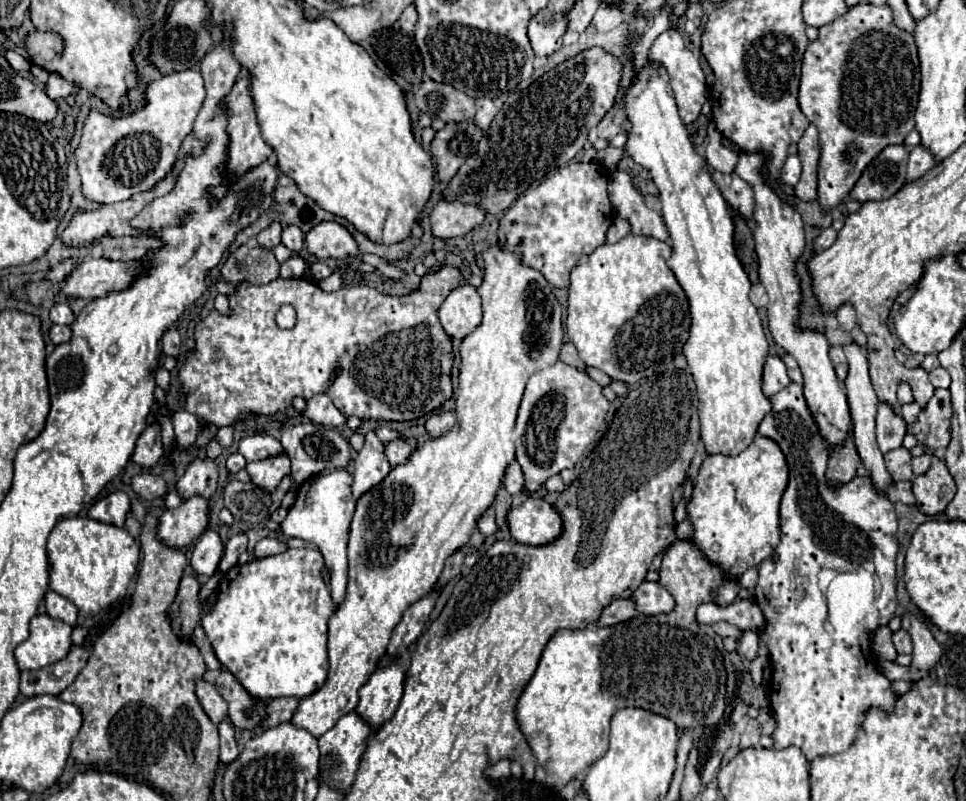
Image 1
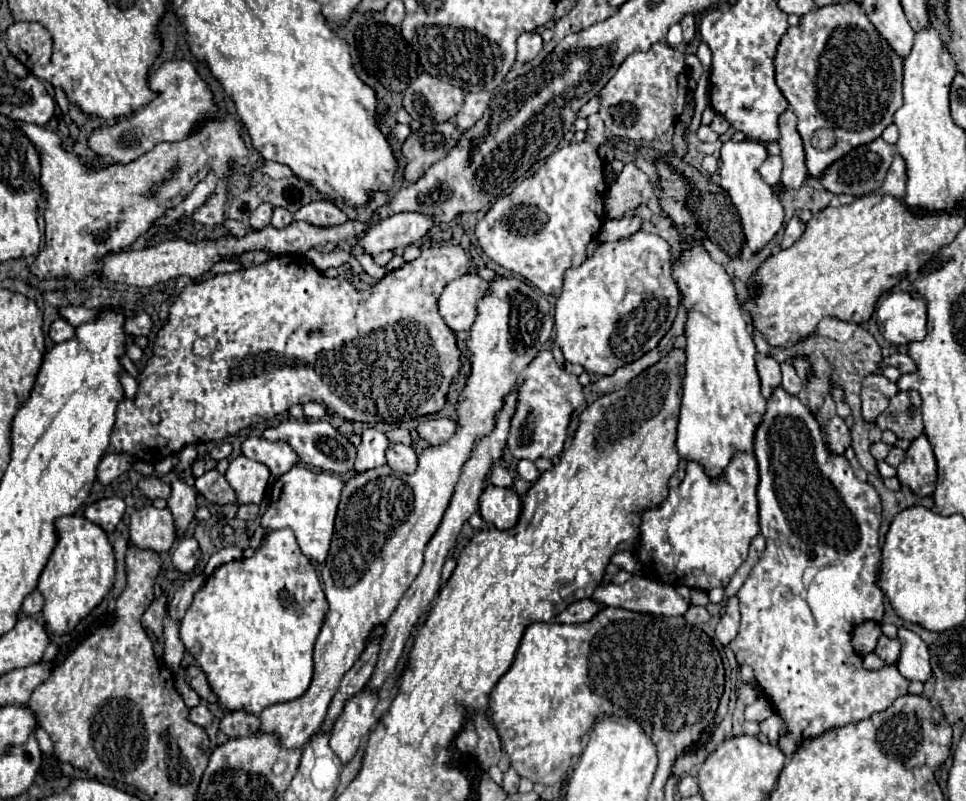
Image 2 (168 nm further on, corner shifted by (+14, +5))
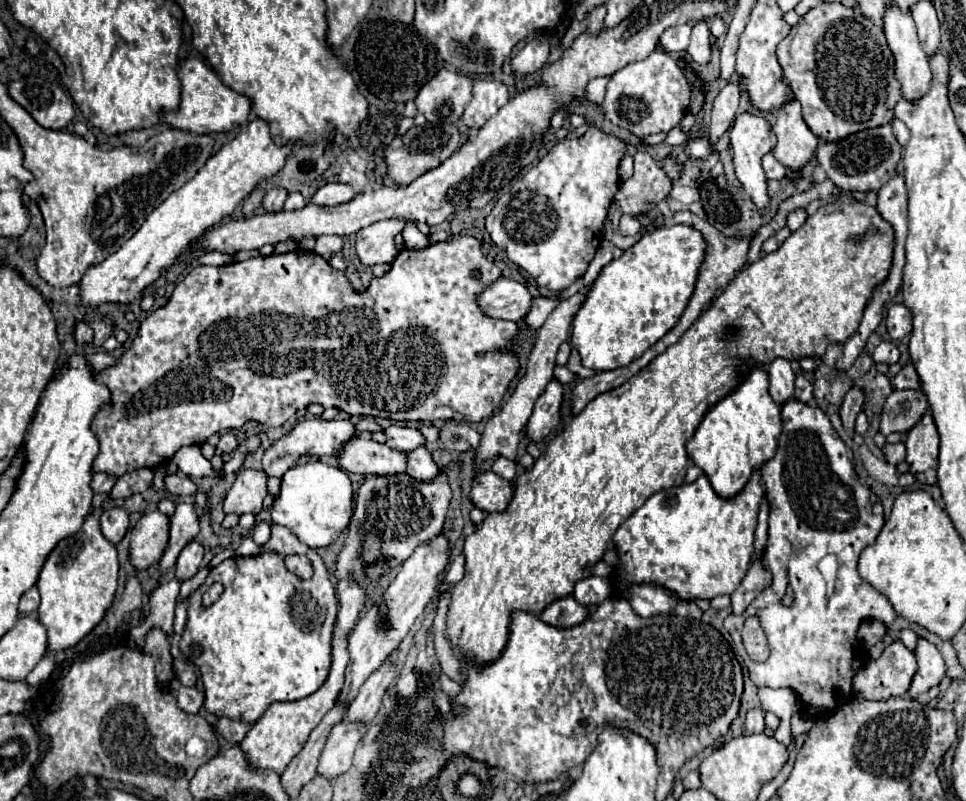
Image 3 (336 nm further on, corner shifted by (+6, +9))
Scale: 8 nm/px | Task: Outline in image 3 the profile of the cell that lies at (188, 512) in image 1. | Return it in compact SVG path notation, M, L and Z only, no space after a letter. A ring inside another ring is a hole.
M158 510L144 514L138 520L130 538L130 564L136 570L146 570L160 560L168 544L168 528L168 516Z

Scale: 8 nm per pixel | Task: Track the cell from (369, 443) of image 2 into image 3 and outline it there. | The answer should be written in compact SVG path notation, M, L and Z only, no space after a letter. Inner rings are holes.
M390 426L386 428L386 444L396 450L416 450L416 446L424 446L424 436L418 428L408 426Z

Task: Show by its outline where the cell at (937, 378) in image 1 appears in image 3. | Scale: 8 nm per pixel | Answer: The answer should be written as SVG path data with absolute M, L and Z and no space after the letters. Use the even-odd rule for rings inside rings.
M880 342L872 354L874 362L884 362L884 364L894 364L900 358L900 352L896 348L896 344L892 342Z

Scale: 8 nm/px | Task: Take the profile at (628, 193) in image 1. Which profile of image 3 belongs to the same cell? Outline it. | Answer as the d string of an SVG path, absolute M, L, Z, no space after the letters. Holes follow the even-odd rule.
M624 214L620 218L620 234L622 236L634 236L640 232L640 220L636 216L630 216L630 214Z

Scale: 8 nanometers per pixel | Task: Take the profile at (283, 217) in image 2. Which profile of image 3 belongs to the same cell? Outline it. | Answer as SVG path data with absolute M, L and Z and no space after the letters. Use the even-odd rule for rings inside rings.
M292 192L288 194L286 198L286 204L284 204L284 210L298 210L298 208L304 208L306 206L306 200L300 192Z

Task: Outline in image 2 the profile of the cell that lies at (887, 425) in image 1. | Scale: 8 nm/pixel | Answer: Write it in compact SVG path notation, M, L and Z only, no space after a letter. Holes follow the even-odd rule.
M870 374L868 378L864 378L862 392L860 392L864 420L874 424L876 418L888 408L890 398L896 394L898 394L898 388L888 378L884 378L880 374Z

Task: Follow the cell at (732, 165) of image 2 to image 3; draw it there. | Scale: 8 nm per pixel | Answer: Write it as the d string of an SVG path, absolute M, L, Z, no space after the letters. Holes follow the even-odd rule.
M746 110L742 114L736 116L734 126L730 128L730 144L732 144L732 152L734 152L734 168L736 168L736 176L742 182L746 194L754 200L754 204L758 206L758 210L762 214L768 212L768 190L766 190L766 176L762 170L762 156L766 152L772 152L774 144L776 144L776 136L772 132L772 124L764 118L764 114L760 114L758 110Z

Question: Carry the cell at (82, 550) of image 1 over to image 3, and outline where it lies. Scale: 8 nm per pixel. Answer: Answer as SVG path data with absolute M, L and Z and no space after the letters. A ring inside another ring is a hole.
M98 512L86 516L82 528L68 540L68 546L56 546L38 576L40 592L38 620L48 632L48 650L58 652L76 646L106 614L118 584L118 554L100 530Z

